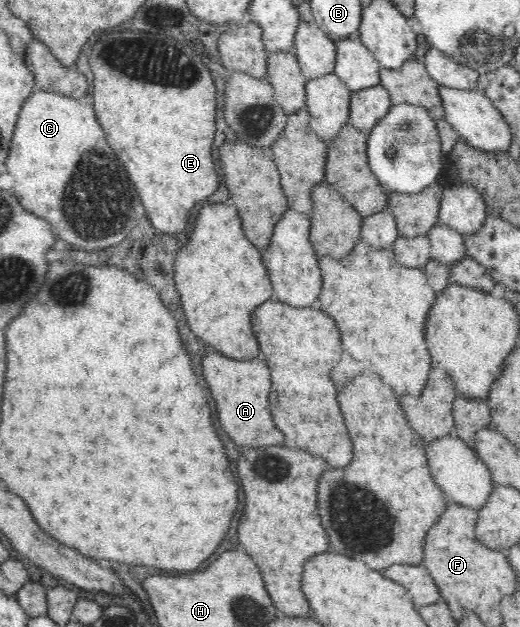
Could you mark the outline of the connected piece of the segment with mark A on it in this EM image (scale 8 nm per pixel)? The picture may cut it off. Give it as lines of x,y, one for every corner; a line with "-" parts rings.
214,354
214,370
204,370
204,362
210,362
212,356
202,360
202,374
218,406
220,426
230,434
238,446
280,446
284,436
276,430
272,414
268,414
268,366
262,360
230,360
226,356

